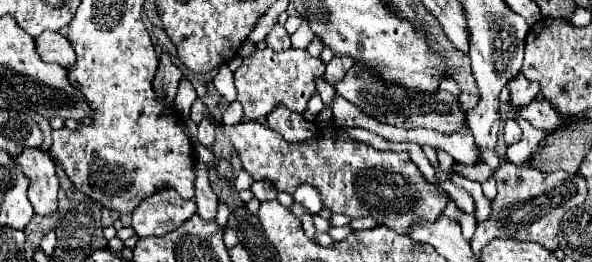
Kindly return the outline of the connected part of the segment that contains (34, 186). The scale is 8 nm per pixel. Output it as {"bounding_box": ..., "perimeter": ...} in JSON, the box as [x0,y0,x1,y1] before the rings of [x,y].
{"bounding_box":[17,148,59,214],"perimeter":[[[25,148],[25,152],[17,158],[17,164],[23,168],[23,172],[27,172],[27,178],[31,180],[29,200],[35,214],[53,214],[57,210],[59,178],[55,174],[51,156],[39,148]]]}

